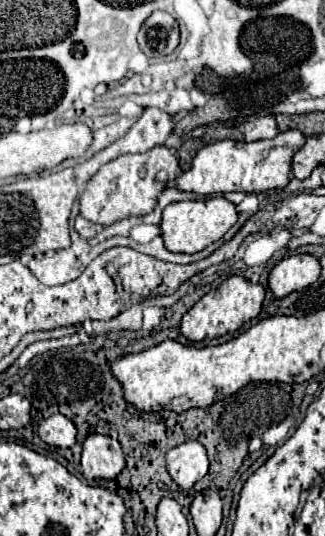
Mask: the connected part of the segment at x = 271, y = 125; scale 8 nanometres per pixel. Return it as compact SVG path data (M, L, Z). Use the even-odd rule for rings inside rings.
M263 116L263 118L253 118L243 124L243 136L245 142L255 142L255 140L265 140L273 138L277 134L277 124L273 116Z

